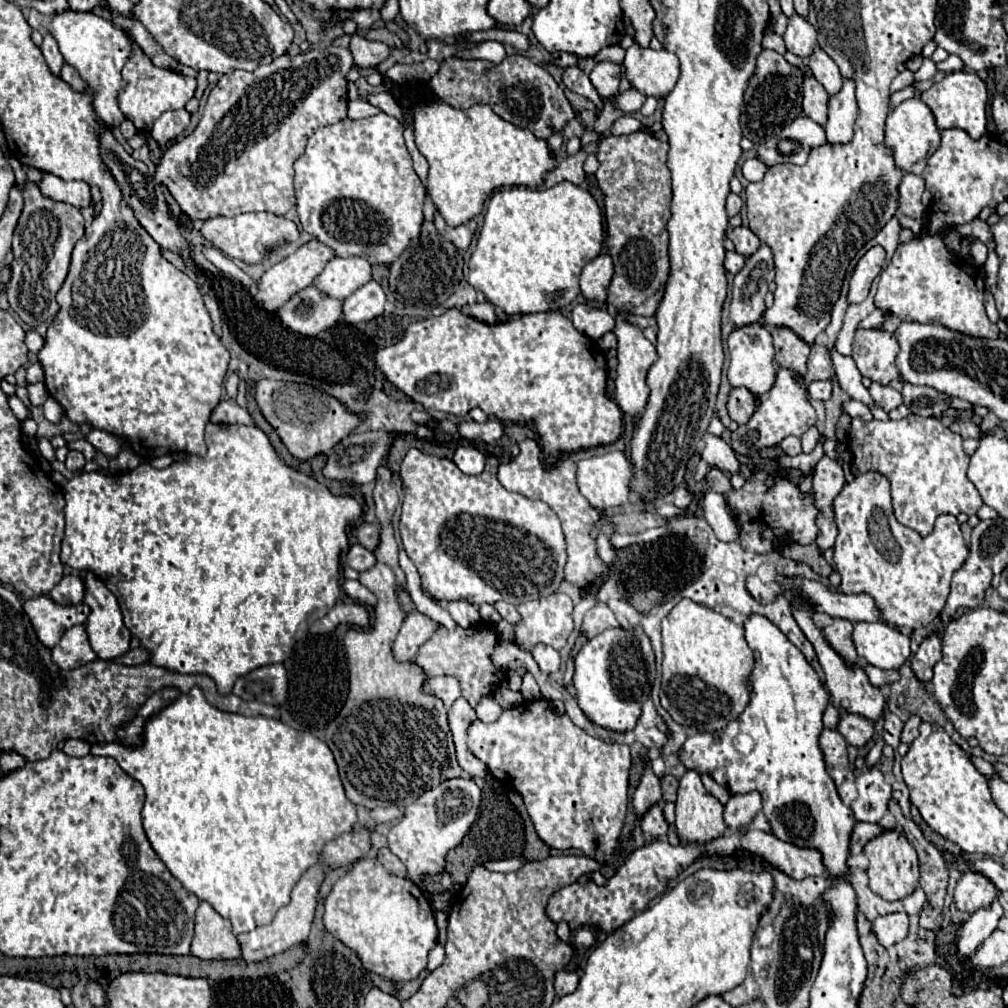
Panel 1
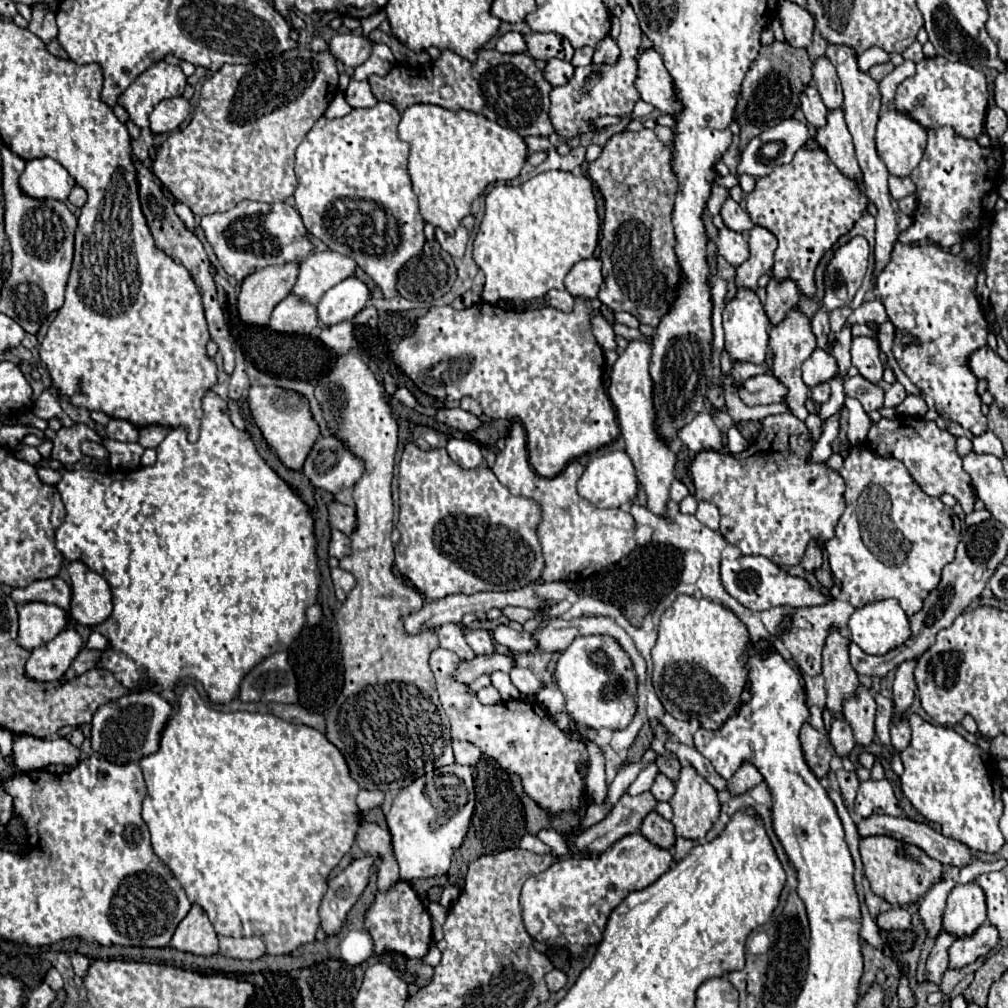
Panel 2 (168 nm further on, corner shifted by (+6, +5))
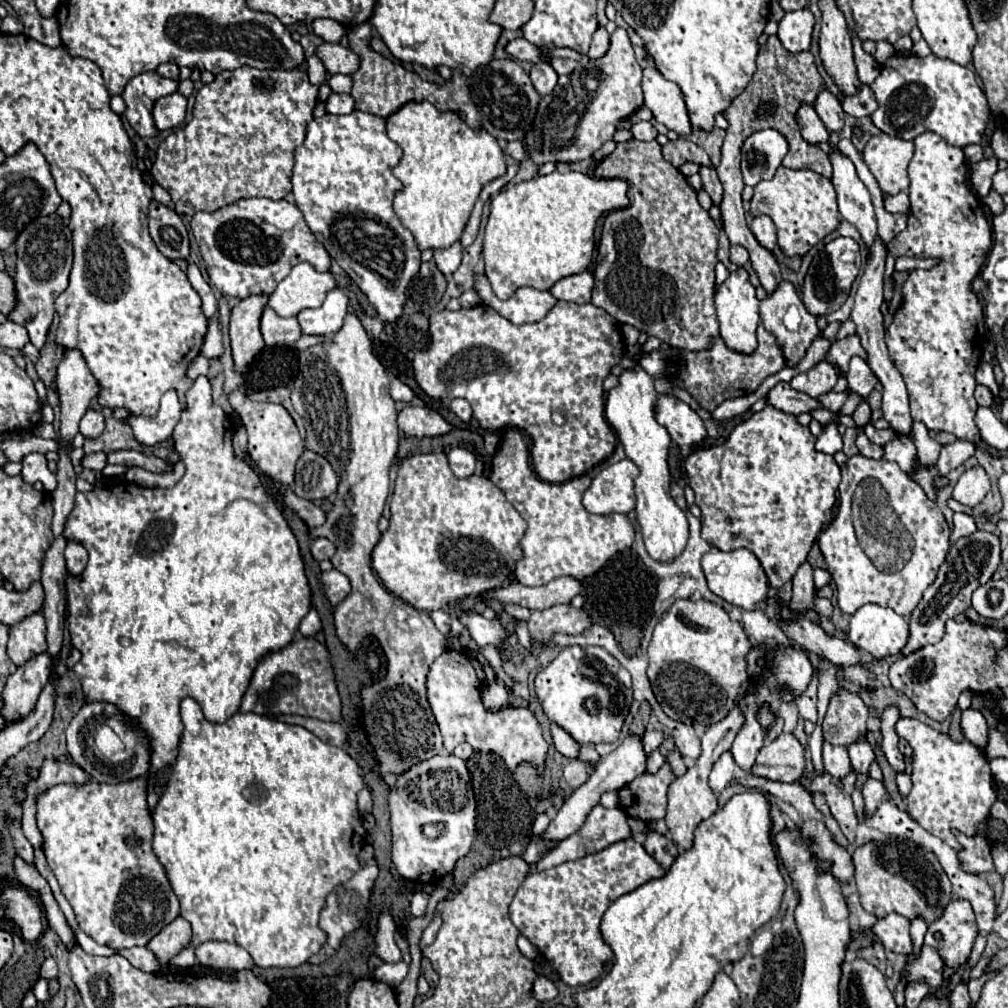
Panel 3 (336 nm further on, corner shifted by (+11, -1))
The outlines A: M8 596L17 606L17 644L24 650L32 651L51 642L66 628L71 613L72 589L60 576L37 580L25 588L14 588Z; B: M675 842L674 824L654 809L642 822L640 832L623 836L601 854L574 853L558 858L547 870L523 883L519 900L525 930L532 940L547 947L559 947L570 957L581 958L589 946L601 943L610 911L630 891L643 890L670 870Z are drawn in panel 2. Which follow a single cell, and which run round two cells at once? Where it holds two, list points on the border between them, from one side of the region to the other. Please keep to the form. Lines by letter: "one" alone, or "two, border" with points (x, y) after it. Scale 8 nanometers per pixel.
A: two, border (17, 606), (29, 601), (42, 601), (58, 605), (69, 615)
B: two, border (640, 832), (651, 842), (671, 851)

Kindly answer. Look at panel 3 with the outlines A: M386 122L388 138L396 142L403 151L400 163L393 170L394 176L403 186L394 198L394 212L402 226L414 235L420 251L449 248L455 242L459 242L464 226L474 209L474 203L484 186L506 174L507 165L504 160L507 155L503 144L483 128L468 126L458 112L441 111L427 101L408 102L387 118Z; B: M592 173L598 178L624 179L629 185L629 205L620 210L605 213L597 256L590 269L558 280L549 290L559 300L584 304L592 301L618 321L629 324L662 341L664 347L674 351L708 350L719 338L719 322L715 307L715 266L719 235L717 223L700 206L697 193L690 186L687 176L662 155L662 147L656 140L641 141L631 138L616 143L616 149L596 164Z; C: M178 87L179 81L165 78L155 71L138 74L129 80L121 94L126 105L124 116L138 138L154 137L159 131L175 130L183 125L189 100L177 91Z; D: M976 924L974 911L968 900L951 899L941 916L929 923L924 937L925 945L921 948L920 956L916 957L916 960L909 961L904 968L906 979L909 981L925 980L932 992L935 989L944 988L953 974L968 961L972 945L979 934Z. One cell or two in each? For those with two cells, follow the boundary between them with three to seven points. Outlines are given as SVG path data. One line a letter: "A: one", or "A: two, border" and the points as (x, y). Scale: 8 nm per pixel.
A: one
B: two, border (591, 269), (594, 279), (594, 285), (591, 289), (591, 300)
C: two, border (177, 91), (160, 97), (152, 106), (153, 124), (159, 130)
D: two, border (925, 945), (934, 947), (942, 956), (945, 983)

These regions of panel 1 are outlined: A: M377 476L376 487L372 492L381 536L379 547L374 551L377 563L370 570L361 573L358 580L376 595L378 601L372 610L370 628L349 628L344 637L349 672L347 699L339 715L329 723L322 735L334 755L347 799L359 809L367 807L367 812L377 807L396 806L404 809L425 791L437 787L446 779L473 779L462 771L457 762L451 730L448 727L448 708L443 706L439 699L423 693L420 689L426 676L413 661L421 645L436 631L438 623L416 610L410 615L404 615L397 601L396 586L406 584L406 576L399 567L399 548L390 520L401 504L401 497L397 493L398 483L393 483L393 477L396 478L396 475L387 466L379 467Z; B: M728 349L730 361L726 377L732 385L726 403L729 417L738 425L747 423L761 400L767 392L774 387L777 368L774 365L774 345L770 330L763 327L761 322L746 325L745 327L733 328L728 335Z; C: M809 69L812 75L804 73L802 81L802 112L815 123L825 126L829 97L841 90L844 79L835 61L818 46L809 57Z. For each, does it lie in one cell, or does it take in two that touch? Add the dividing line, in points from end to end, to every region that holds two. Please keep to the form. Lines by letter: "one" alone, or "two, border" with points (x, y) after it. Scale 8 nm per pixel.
A: two, border (406, 615), (401, 621), (400, 628), (392, 642), (391, 653), (399, 662), (412, 661)
B: two, border (732, 388), (742, 386), (756, 401)
C: two, border (812, 74), (821, 85), (829, 95)

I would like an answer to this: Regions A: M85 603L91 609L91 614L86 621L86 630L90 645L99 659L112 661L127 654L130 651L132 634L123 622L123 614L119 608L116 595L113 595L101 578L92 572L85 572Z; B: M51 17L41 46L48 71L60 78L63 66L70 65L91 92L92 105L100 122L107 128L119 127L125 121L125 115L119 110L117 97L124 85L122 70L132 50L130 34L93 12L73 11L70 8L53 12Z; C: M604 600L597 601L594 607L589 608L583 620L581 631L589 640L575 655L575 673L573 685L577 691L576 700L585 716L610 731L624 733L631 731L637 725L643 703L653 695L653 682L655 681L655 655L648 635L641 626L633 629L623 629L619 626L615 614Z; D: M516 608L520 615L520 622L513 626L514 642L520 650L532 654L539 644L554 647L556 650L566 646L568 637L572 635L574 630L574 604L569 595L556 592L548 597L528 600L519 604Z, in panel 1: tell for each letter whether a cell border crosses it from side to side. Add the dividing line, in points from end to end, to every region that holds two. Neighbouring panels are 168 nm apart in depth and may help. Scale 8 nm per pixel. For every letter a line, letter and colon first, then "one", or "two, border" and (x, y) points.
A: one
B: two, border (48, 32), (57, 43), (58, 51), (66, 63)
C: two, border (619, 627), (606, 628), (589, 638)
D: one

